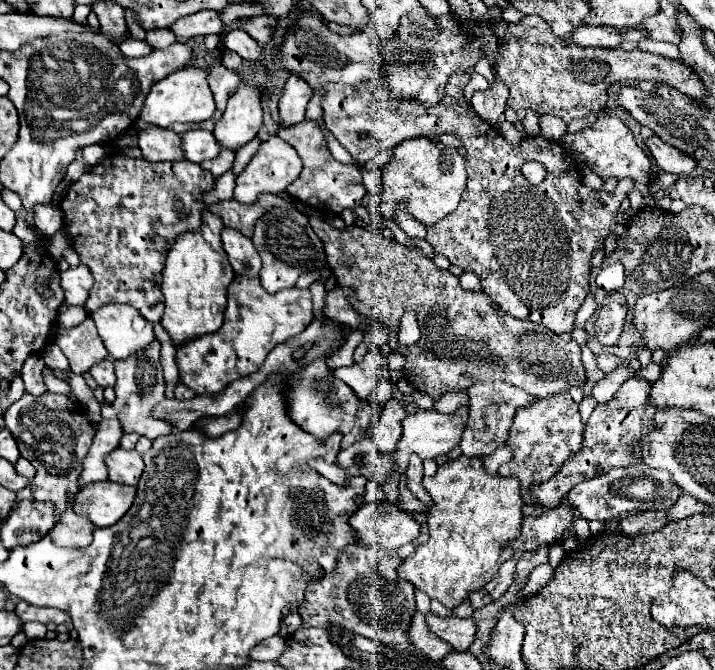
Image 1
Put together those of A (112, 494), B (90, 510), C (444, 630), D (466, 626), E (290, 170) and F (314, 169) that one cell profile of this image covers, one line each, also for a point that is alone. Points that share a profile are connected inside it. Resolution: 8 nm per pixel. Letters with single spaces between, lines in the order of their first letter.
A B
C D
E
F

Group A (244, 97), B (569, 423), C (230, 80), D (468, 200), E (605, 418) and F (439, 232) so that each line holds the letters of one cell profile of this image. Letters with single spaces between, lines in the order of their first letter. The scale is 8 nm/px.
A
B
C
D F
E

